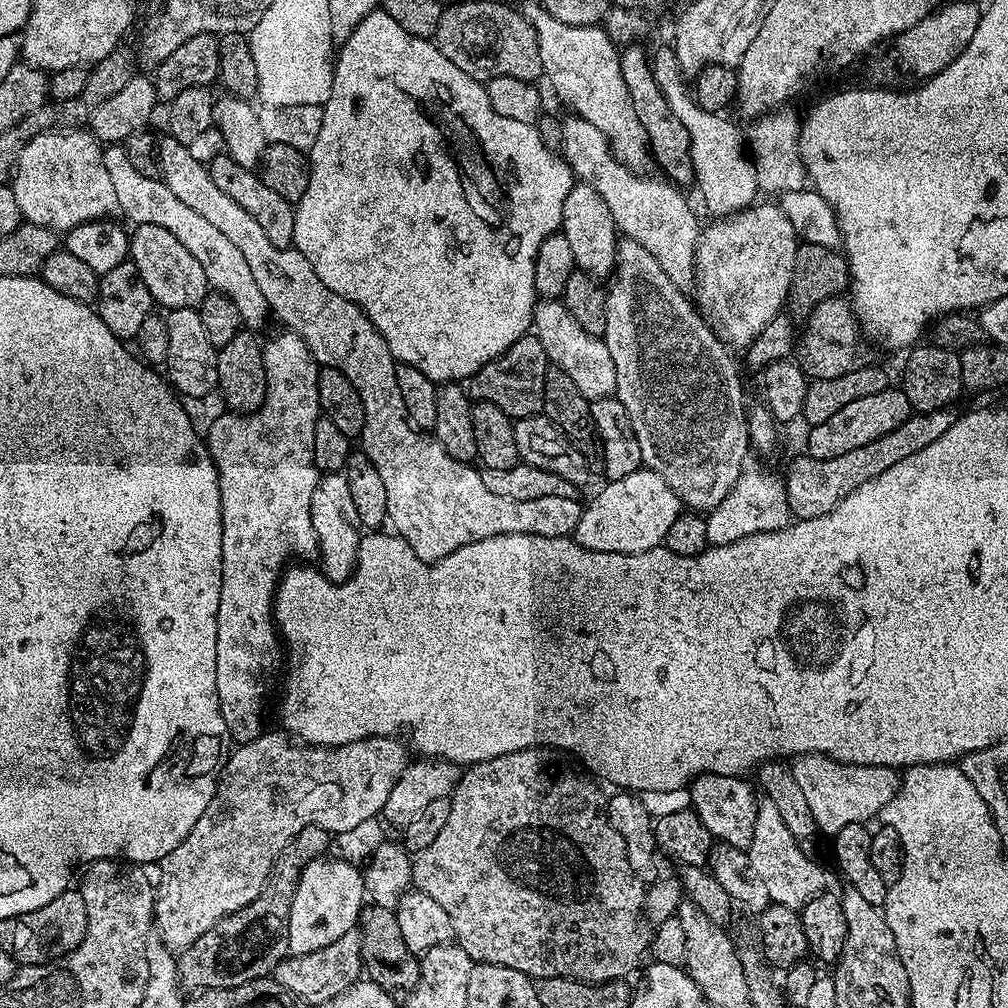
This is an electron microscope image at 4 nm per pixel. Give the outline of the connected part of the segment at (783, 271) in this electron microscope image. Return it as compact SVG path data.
M753 203L743 211L737 212L735 215L728 215L723 218L716 218L711 221L712 225L705 227L700 234L700 240L696 243L696 278L694 281L694 303L701 316L707 320L712 331L724 341L725 345L731 346L733 349L747 349L749 344L753 344L758 338L758 334L762 334L762 330L766 330L766 325L774 319L775 316L781 315L785 311L788 303L788 291L790 290L790 282L794 274L794 258L798 247L798 237L794 226L790 226L790 218L786 218L786 214L782 214L779 203L760 204Z

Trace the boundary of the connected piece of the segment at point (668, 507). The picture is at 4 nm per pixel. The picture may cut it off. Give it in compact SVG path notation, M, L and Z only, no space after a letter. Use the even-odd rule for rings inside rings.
M641 467L639 472L626 474L626 478L608 480L605 488L589 504L583 505L584 513L578 518L574 538L588 552L610 554L638 554L661 547L666 530L679 518L682 501L678 494L651 468Z

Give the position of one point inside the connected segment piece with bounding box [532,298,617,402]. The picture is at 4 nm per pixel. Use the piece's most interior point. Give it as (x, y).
(584, 357)

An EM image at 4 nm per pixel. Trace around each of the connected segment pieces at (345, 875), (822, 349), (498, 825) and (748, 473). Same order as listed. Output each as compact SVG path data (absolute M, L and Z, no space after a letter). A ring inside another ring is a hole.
M339 858L312 860L304 867L294 902L290 906L290 934L288 950L291 955L310 954L330 942L338 942L346 930L357 927L360 910L366 903L364 878L361 869Z
M839 295L826 298L826 302L818 302L818 306L812 308L812 313L799 329L794 356L805 377L812 380L842 378L842 374L850 374L850 370L861 367L863 343L860 322L856 319L854 309L843 295Z
M527 748L465 767L450 793L450 815L446 817L446 826L442 826L438 838L434 838L426 850L412 856L412 884L419 891L430 894L430 898L434 898L434 902L450 914L455 943L466 950L475 963L506 966L532 977L536 982L546 978L570 978L583 984L608 984L612 980L624 980L636 967L641 967L640 959L644 952L646 956L650 948L649 925L640 924L640 919L643 921L646 916L646 884L638 878L638 874L634 874L630 858L626 858L626 842L622 842L622 834L610 826L606 792L599 788L601 785L595 779L583 780L570 769L563 768L556 761L556 756L557 753L551 748Z
M753 462L745 463L730 494L726 494L726 498L707 513L705 520L709 545L729 545L750 534L773 532L791 523L792 515L783 479L779 475L767 474L758 463ZM719 520L720 530L716 527Z

